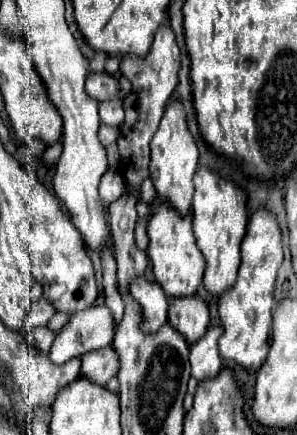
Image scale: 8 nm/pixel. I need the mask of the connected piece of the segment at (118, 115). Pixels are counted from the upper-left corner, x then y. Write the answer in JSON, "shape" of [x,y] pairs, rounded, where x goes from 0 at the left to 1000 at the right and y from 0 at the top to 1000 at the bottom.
{"shape":[[[394,230],[347,234],[340,248],[333,248],[333,267],[340,267],[340,280],[347,285],[367,285],[367,290],[394,290],[401,294],[414,285],[414,271],[421,271],[414,239],[394,234]]]}

